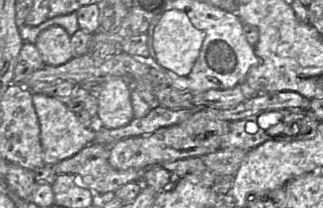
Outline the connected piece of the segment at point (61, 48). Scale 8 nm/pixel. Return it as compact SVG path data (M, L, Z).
M58 25L41 31L34 44L43 63L59 66L68 62L74 56L70 38L66 30Z

